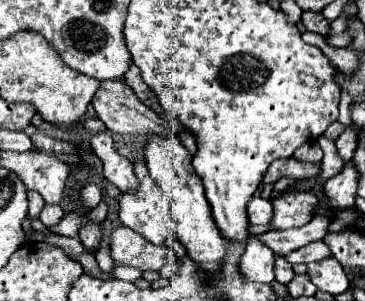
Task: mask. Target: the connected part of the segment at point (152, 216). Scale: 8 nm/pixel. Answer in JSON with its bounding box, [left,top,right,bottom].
[119,159,171,245]

